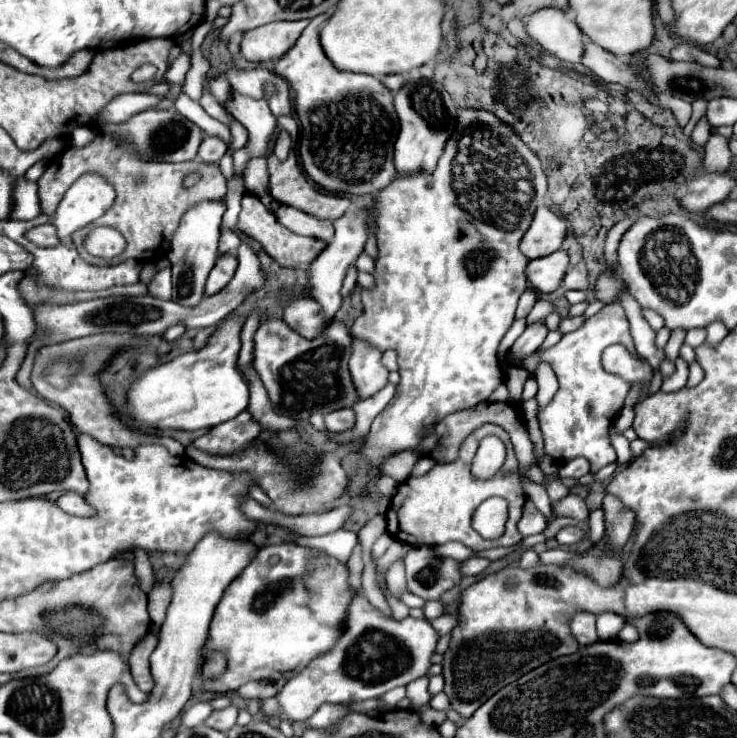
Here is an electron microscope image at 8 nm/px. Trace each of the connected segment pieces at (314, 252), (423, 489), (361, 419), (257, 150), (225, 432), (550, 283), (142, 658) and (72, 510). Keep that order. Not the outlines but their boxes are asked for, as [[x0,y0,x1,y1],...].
[[238,193,327,269],[385,423,525,553],[333,383,395,445],[227,95,275,177],[191,413,261,455],[527,249,569,293],[129,633,157,691],[57,493,97,517]]

